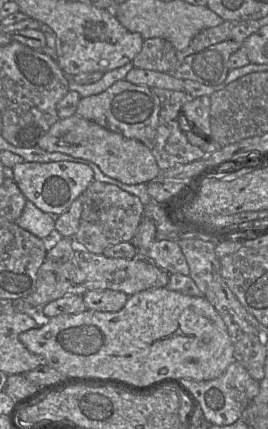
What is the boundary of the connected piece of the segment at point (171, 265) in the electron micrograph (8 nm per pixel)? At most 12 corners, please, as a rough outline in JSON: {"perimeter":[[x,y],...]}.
{"perimeter":[[154,241],[146,259],[169,274],[189,276],[176,241]]}

